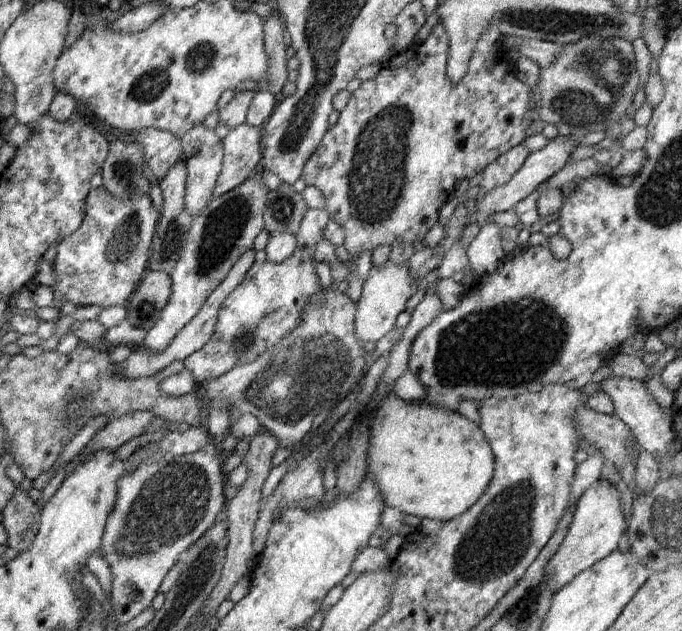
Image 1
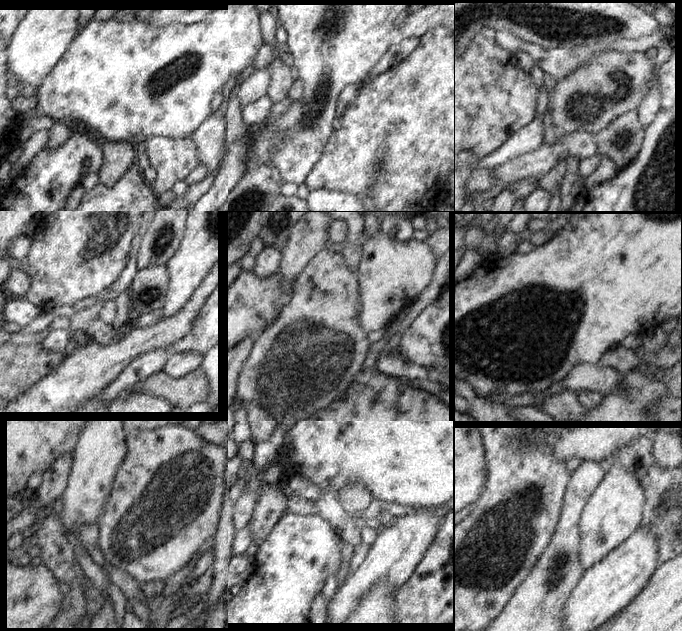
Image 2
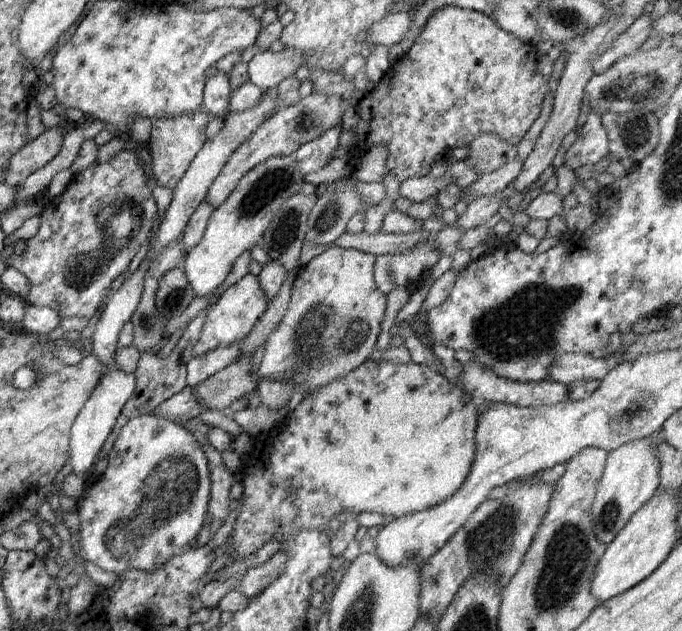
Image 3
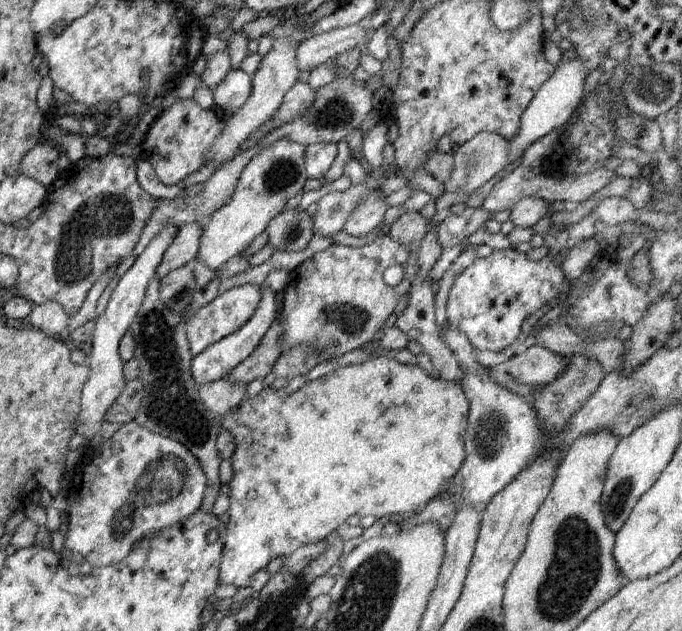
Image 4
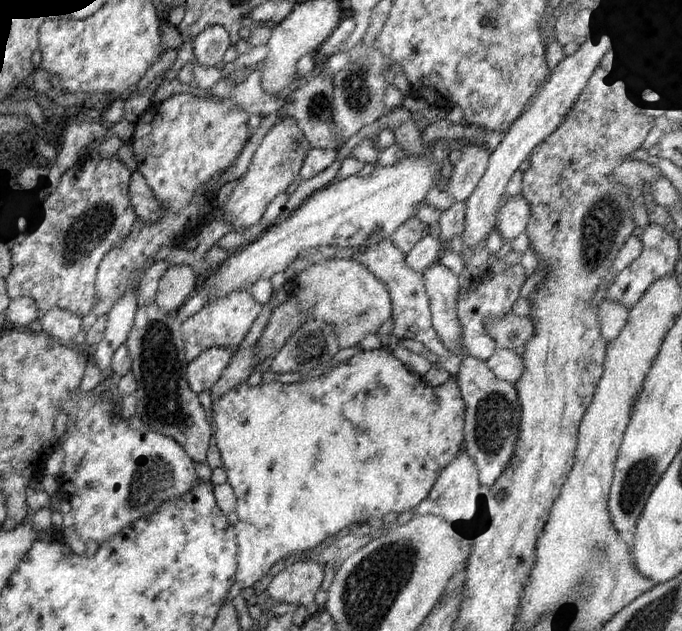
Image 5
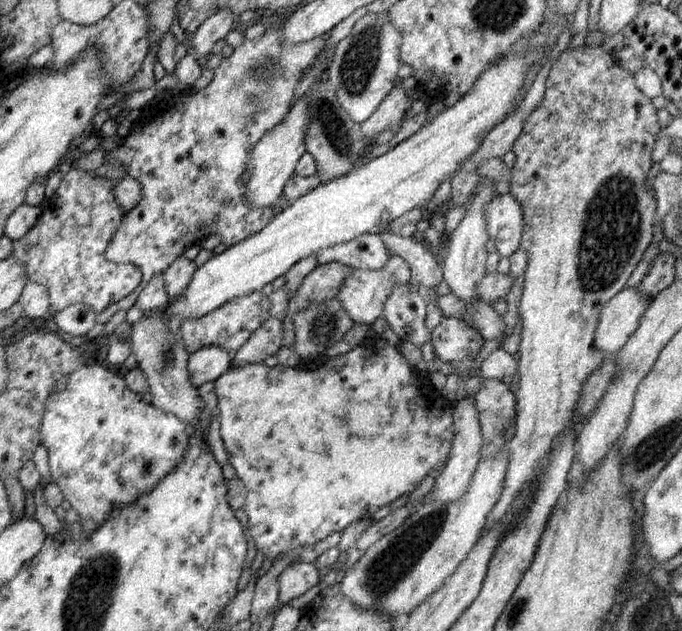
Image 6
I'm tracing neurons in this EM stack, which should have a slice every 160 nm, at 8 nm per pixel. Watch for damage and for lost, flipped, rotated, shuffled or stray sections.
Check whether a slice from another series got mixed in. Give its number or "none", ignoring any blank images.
none

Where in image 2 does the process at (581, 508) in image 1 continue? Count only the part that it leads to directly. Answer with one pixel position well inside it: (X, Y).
(615, 512)

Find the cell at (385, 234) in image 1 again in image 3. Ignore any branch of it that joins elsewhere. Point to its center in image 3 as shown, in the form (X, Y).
(465, 77)

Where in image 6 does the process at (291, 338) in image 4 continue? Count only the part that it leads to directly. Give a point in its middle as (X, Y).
(363, 299)

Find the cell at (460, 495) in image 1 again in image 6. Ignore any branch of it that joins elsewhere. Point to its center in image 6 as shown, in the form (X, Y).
(318, 448)

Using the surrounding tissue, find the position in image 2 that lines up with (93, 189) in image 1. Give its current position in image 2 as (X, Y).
(93, 198)

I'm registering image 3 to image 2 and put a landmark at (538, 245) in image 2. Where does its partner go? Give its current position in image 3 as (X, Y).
(539, 242)

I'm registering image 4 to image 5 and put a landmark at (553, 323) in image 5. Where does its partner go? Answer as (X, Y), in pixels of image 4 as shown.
(553, 328)

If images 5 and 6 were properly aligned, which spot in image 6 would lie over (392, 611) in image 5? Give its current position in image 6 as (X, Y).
(393, 607)

